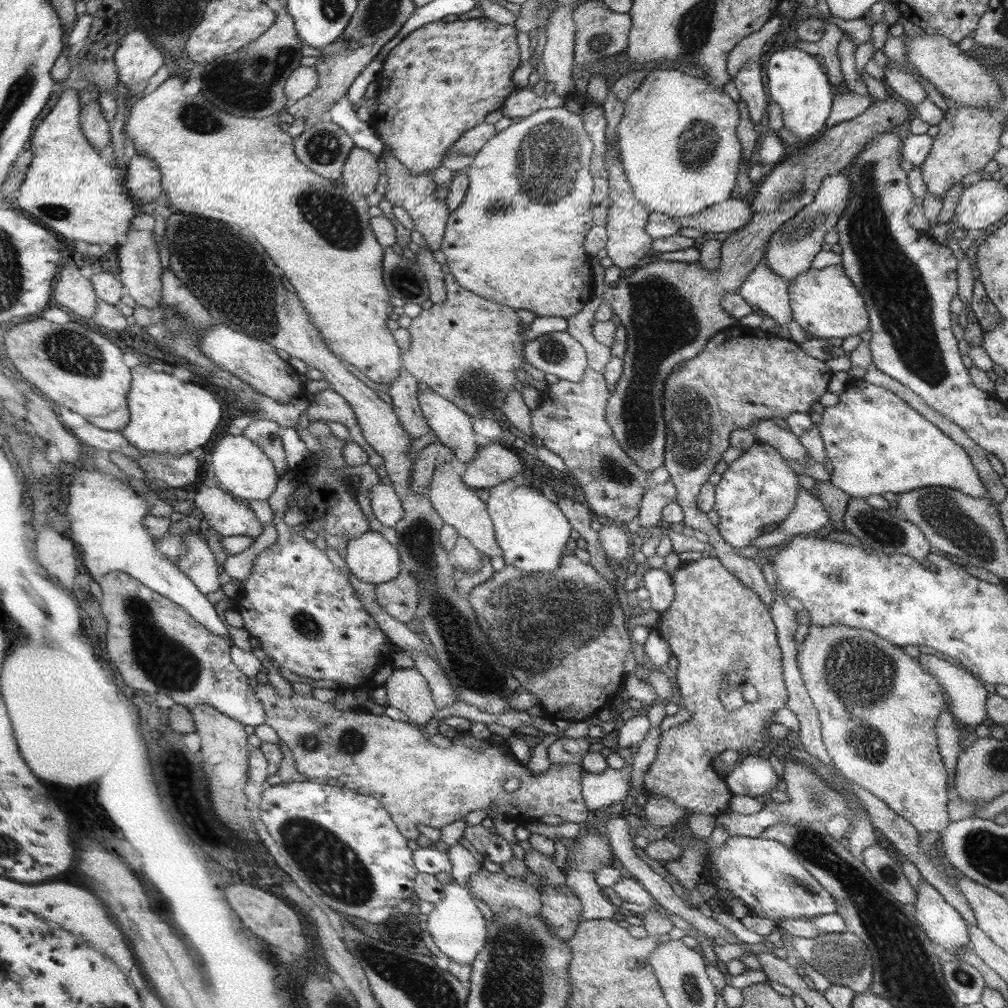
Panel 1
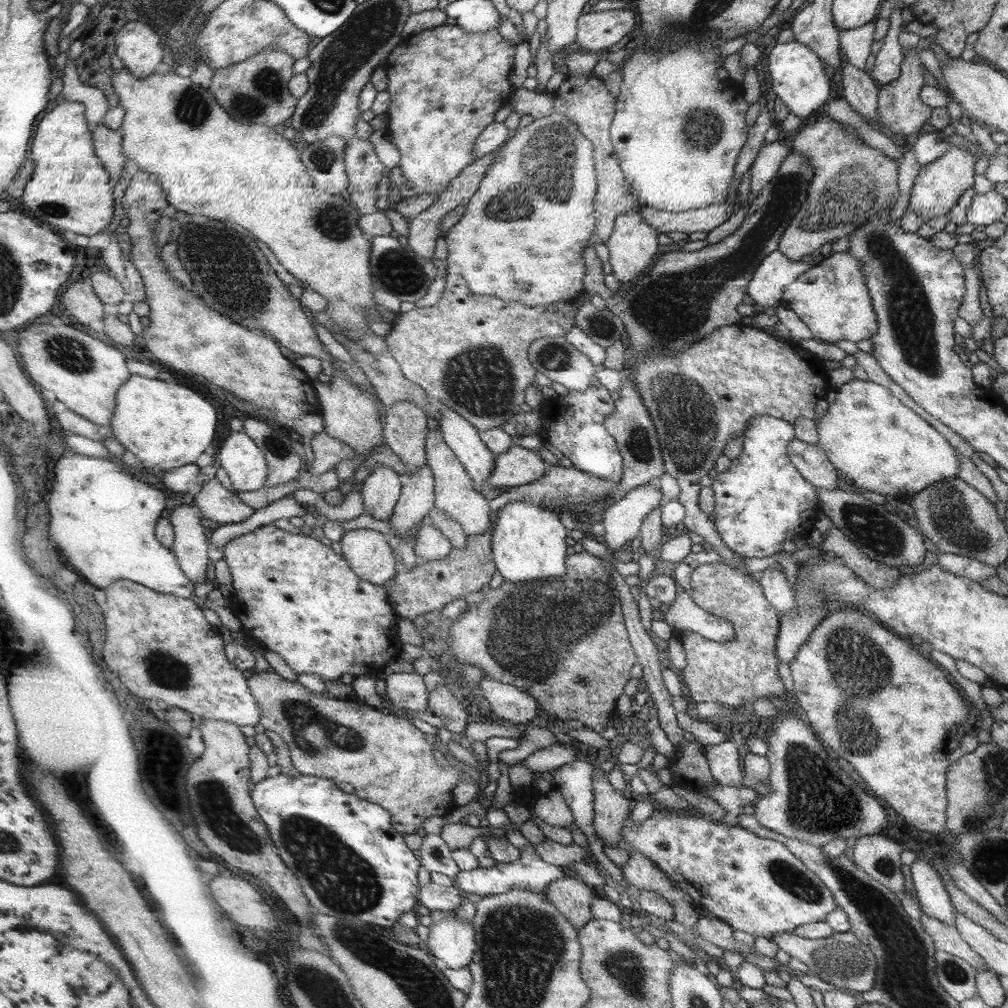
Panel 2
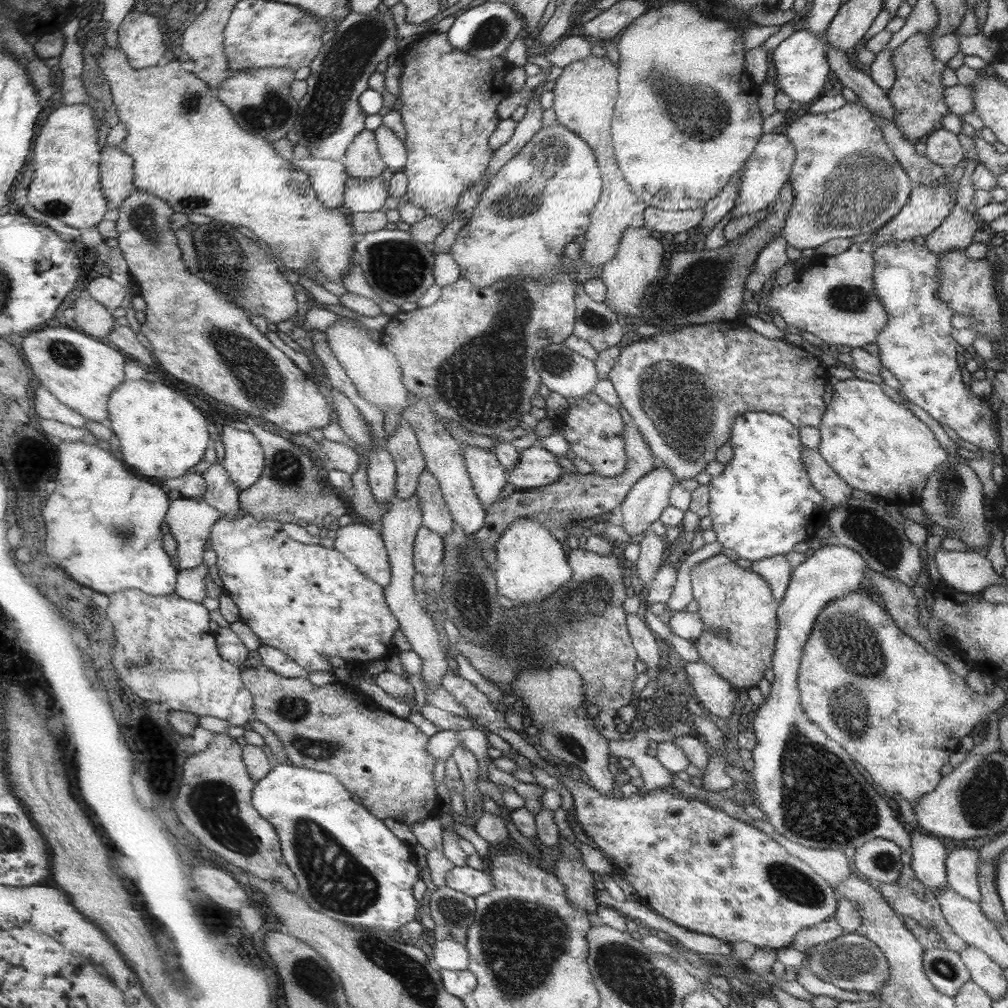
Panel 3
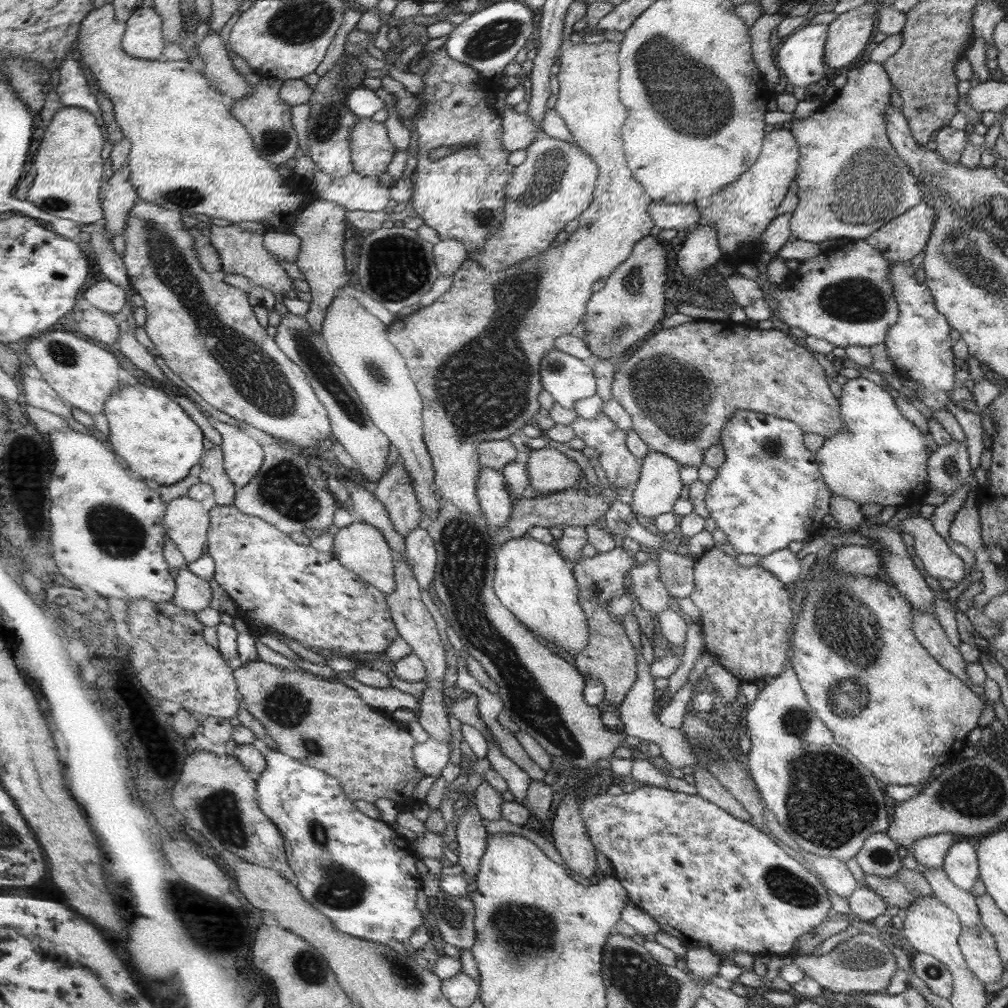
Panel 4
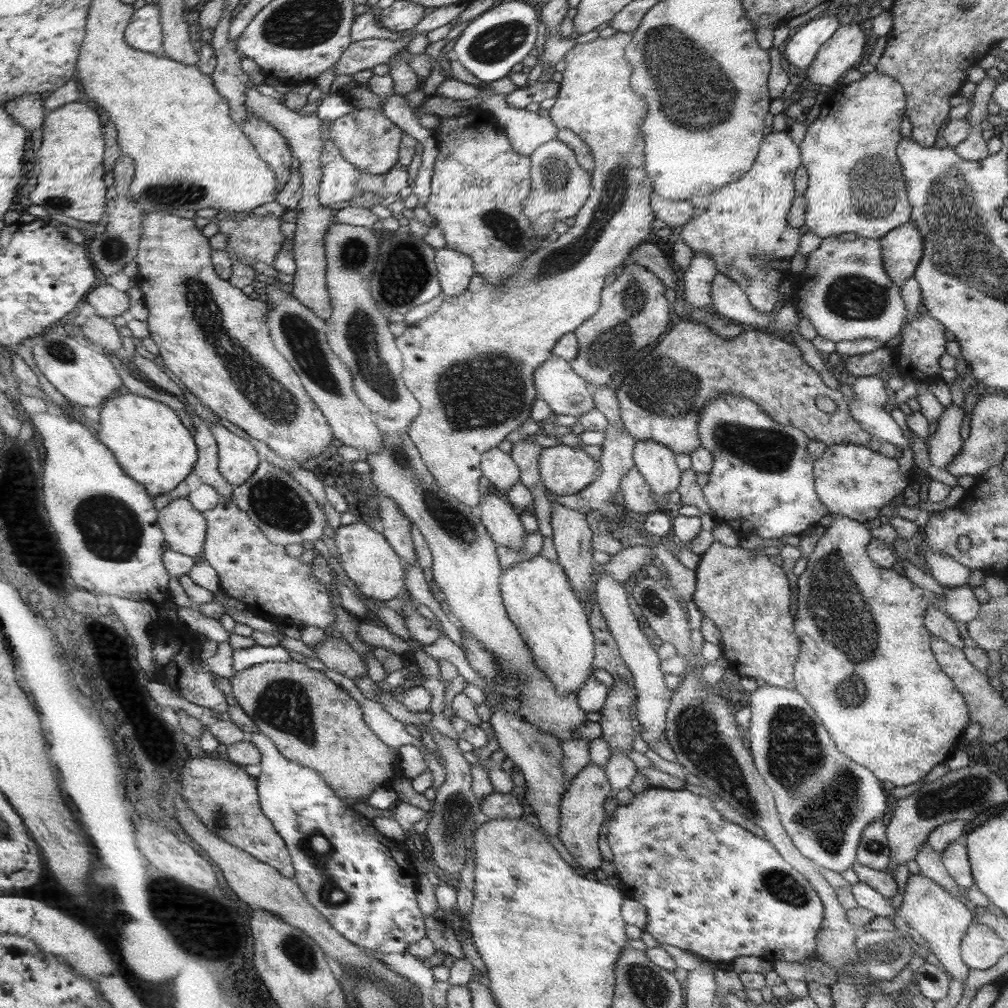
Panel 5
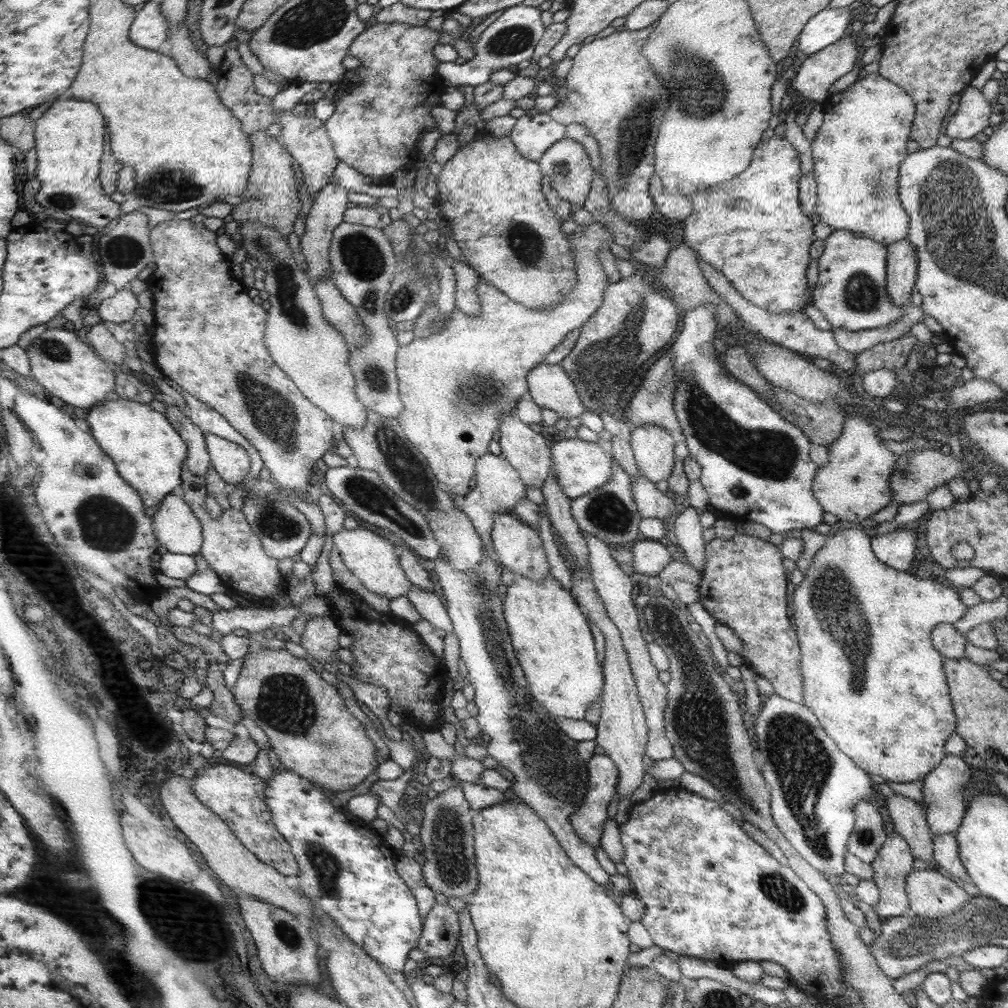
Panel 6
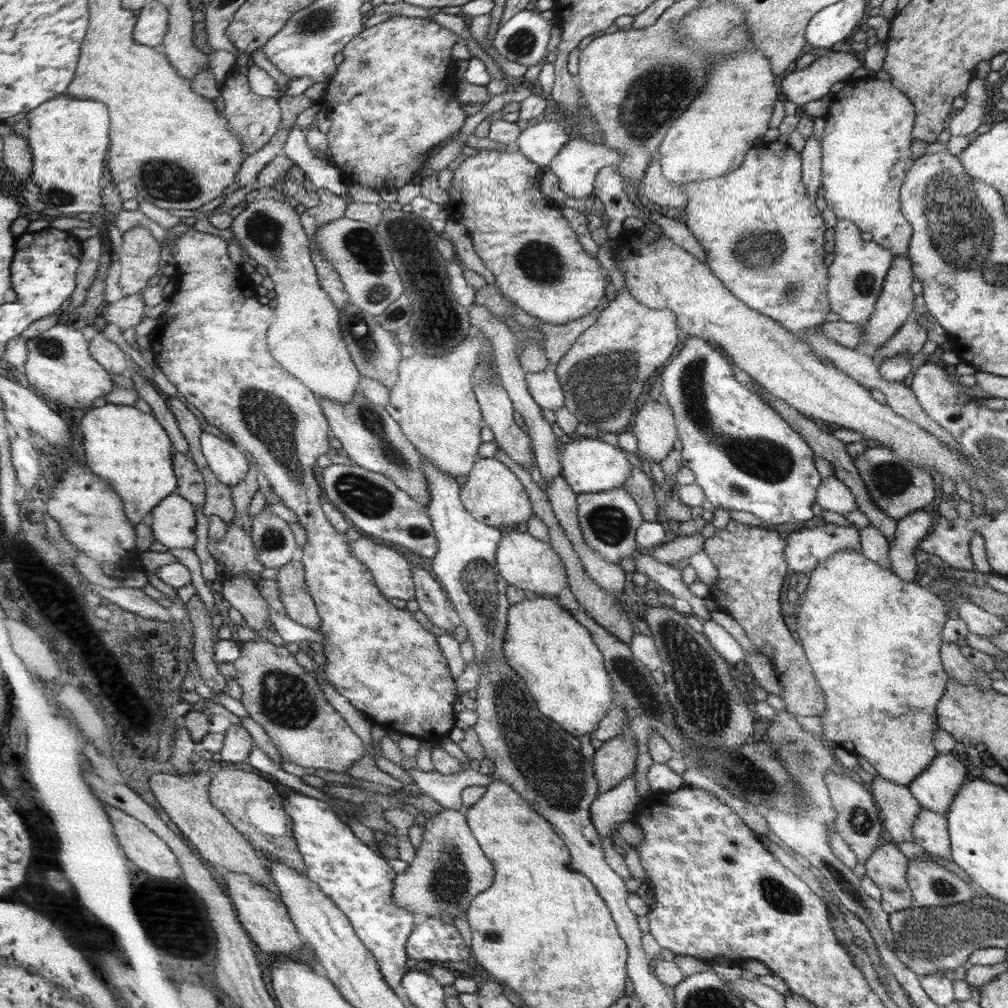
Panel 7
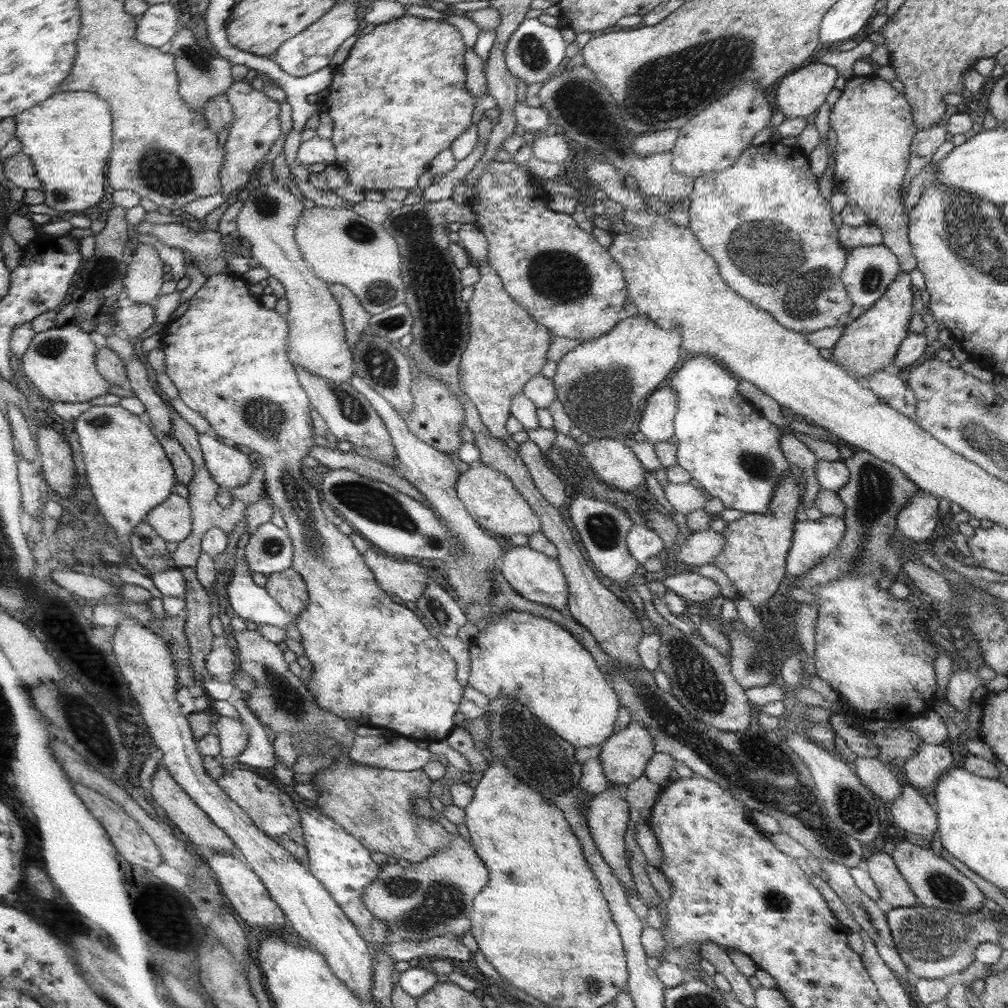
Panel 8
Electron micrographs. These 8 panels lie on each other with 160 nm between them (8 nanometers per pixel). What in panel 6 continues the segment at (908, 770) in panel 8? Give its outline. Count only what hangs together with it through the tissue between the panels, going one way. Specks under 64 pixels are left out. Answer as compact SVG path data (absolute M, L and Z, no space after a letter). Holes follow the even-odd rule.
M947 755L923 778L923 800L927 805L926 824L933 835L953 834L962 825L966 814L961 787L971 779L971 771L958 755Z

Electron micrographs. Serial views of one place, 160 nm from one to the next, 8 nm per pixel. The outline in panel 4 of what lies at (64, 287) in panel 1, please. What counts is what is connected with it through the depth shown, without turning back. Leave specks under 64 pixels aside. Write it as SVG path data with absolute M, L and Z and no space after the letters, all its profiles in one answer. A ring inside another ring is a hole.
M91 306L82 311L81 319L74 324L77 326L75 332L82 333L84 337L95 338L96 341L107 345L117 346L121 331L119 322L113 315Z

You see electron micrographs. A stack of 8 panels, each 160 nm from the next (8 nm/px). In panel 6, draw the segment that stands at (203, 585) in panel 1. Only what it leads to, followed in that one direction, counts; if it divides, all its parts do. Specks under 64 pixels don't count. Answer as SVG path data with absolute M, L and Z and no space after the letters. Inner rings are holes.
M167 495L152 517L158 542L173 554L193 556L204 545L204 528L184 497Z

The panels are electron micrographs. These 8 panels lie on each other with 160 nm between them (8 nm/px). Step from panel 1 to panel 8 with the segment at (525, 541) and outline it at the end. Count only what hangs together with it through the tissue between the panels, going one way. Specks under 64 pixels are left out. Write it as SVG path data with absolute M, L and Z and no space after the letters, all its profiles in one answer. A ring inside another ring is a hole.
M516 610L508 611L503 613L496 619L485 619L487 620L484 631L477 634L475 641L471 643L471 654L472 654L472 671L470 676L470 686L479 692L485 694L490 701L499 698L500 696L508 696L522 702L535 716L547 724L547 726L561 738L571 743L573 747L593 747L597 745L603 746L607 743L608 738L611 738L615 734L615 722L617 722L617 716L619 716L620 698L618 691L611 685L609 676L599 666L590 650L586 649L579 642L578 638L575 638L571 631L561 626L557 622L553 622L550 618L543 618L542 616L535 616L530 612L517 612Z

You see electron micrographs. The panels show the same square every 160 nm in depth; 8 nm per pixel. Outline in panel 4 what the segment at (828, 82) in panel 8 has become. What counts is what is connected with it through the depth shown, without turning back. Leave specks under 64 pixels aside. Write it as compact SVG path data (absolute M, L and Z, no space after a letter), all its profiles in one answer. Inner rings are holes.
M866 2L838 14L829 24L825 59L828 68L847 66L869 42L875 23L875 7Z

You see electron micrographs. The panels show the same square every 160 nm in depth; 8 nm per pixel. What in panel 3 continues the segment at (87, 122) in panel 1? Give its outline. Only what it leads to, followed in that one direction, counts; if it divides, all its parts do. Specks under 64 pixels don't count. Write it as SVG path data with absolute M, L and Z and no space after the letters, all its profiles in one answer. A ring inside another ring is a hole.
M123 146L104 147L102 190L107 197L110 210L120 210L126 198L137 191L134 184L135 173L134 158L123 150Z

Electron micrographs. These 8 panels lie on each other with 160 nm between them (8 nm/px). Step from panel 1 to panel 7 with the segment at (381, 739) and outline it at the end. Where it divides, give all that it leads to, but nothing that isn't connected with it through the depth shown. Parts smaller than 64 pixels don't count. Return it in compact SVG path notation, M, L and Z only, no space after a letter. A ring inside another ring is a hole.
M265 639L241 642L242 655L234 662L238 670L236 682L243 690L241 702L251 719L255 720L270 734L284 761L302 768L323 769L334 773L346 773L353 763L365 756L363 740L353 732L345 718L327 702L315 675L310 676L299 664L294 654L283 646L275 646Z

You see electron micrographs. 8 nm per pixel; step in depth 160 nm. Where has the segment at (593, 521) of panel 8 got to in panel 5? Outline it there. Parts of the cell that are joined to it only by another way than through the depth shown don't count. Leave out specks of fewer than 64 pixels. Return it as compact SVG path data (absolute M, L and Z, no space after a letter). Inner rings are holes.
M610 424L605 433L606 436L602 443L602 454L599 458L602 465L599 478L595 479L593 484L590 484L579 494L561 496L549 491L548 497L553 503L561 503L563 506L583 514L587 514L591 510L597 510L602 515L605 523L608 524L610 531L613 532L614 529L619 528L627 520L628 506L622 491L622 482L625 476L631 472L631 467L633 466L632 448L634 447L635 439L628 430L622 427L622 424Z

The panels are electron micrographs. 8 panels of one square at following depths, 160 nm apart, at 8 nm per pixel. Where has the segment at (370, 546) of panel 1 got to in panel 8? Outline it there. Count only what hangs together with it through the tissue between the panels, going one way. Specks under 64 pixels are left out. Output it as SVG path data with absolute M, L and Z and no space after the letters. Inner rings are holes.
M371 549L365 552L364 557L374 571L379 586L403 601L417 603L430 583L429 572L409 560L381 556L379 552L373 552Z

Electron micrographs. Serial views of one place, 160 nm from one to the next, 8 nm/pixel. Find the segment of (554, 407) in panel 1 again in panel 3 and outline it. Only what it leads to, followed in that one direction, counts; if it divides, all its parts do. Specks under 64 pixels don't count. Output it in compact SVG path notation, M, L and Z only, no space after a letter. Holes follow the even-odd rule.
M594 392L587 397L577 399L577 406L570 406L565 417L560 418L558 430L565 436L569 446L577 457L589 462L595 470L595 476L614 477L627 470L628 452L624 439L626 427L619 410L605 403Z

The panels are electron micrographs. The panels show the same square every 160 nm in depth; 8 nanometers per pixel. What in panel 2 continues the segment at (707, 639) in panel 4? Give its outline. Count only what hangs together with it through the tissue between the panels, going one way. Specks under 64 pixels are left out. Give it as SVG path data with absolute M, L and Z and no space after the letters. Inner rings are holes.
M721 560L697 566L690 574L693 602L705 612L728 620L734 628L733 640L718 643L694 635L678 635L686 665L679 671L681 682L689 689L692 701L719 702L722 707L736 708L760 697L781 696L781 682L775 674L776 640L780 628L775 609L763 598L757 576L723 564Z

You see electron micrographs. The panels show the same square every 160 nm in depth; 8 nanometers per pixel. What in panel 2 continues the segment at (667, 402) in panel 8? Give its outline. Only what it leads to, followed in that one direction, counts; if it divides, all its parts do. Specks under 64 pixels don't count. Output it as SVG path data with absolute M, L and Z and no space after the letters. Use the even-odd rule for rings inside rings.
M653 485L635 487L625 497L613 501L603 515L603 542L612 551L623 551L638 532L643 519L665 499Z

